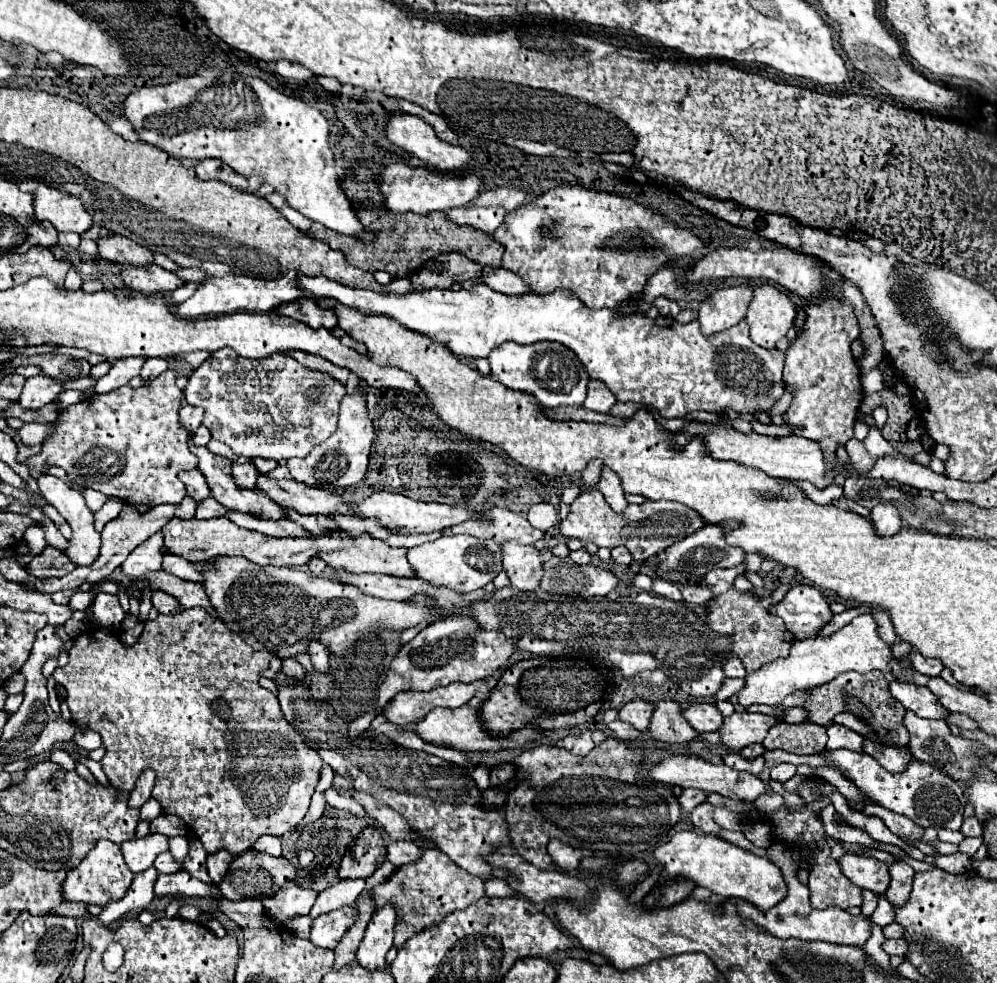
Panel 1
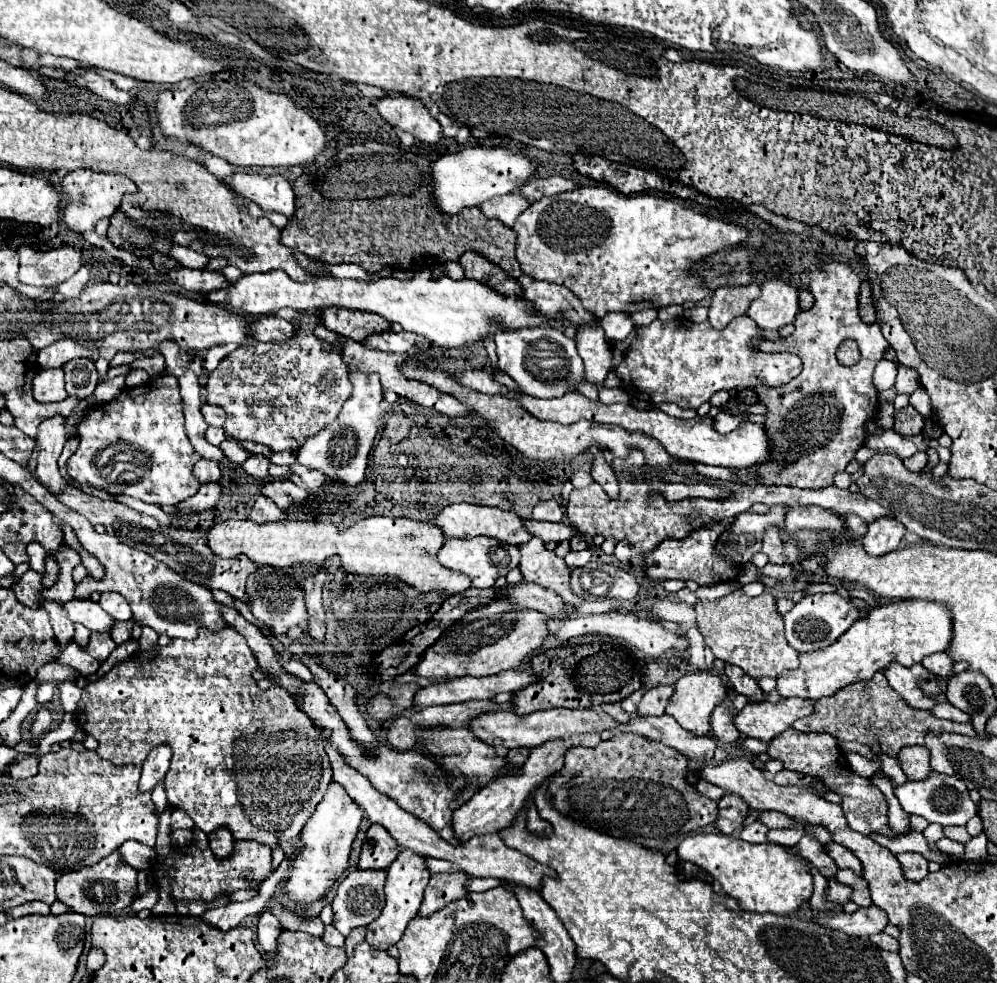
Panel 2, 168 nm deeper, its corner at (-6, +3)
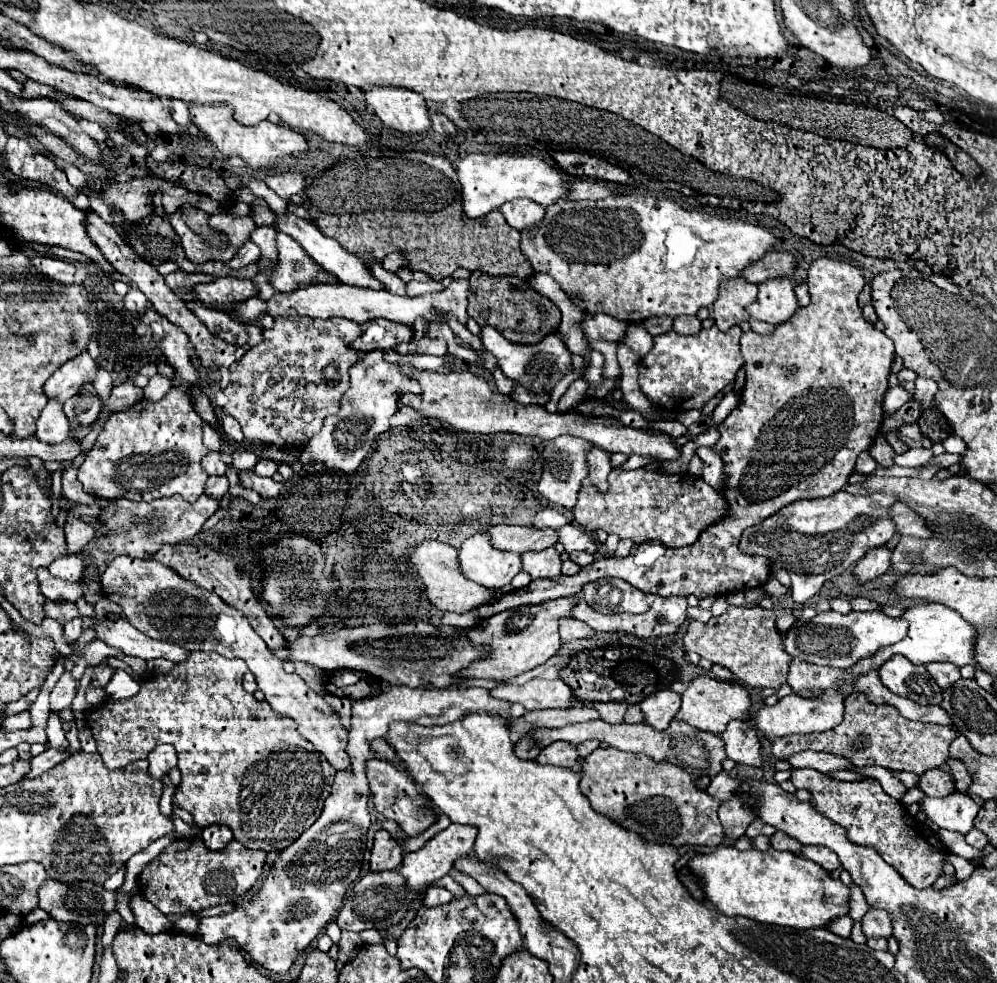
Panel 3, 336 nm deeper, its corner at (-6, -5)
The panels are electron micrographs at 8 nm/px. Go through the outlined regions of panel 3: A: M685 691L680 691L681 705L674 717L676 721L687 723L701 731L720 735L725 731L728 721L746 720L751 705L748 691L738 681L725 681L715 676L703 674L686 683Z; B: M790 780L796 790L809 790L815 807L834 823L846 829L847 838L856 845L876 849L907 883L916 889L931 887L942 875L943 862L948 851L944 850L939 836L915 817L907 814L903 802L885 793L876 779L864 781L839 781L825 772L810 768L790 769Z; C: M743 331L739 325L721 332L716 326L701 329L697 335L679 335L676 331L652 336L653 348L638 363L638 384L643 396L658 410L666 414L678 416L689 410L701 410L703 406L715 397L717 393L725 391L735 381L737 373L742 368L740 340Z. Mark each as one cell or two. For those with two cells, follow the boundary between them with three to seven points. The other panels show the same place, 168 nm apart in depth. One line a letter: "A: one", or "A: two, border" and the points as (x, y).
A: one
B: one
C: one

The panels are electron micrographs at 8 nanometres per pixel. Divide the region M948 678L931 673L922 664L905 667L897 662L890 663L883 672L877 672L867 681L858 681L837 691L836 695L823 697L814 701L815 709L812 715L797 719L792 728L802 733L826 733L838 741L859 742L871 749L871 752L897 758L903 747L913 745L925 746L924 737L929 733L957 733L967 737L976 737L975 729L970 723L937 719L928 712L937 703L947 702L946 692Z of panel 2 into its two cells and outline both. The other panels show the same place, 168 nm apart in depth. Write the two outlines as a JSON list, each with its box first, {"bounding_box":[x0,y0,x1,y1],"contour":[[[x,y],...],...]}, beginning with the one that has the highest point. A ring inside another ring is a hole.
[{"bounding_box":[882,662,948,710],"contour":[[[894,662],[882,673],[889,686],[897,691],[911,708],[928,710],[937,703],[947,702],[948,678],[934,675],[922,664],[905,667]]]},{"bounding_box":[792,672,976,758],"contour":[[[877,672],[867,681],[858,681],[837,691],[836,695],[814,701],[812,715],[797,719],[792,728],[802,733],[826,733],[838,741],[859,742],[871,752],[897,758],[903,747],[925,746],[924,737],[929,733],[957,733],[976,737],[970,723],[937,719],[928,710],[914,709],[898,695],[884,673]]]}]

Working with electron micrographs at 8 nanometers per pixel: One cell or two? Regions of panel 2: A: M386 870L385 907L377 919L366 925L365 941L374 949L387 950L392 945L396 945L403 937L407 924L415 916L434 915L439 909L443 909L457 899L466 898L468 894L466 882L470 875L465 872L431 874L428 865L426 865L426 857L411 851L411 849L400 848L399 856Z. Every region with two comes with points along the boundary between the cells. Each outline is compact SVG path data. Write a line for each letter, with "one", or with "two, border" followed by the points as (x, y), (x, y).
A: two, border (431, 874), (424, 887), (423, 896), (417, 911), (418, 914)

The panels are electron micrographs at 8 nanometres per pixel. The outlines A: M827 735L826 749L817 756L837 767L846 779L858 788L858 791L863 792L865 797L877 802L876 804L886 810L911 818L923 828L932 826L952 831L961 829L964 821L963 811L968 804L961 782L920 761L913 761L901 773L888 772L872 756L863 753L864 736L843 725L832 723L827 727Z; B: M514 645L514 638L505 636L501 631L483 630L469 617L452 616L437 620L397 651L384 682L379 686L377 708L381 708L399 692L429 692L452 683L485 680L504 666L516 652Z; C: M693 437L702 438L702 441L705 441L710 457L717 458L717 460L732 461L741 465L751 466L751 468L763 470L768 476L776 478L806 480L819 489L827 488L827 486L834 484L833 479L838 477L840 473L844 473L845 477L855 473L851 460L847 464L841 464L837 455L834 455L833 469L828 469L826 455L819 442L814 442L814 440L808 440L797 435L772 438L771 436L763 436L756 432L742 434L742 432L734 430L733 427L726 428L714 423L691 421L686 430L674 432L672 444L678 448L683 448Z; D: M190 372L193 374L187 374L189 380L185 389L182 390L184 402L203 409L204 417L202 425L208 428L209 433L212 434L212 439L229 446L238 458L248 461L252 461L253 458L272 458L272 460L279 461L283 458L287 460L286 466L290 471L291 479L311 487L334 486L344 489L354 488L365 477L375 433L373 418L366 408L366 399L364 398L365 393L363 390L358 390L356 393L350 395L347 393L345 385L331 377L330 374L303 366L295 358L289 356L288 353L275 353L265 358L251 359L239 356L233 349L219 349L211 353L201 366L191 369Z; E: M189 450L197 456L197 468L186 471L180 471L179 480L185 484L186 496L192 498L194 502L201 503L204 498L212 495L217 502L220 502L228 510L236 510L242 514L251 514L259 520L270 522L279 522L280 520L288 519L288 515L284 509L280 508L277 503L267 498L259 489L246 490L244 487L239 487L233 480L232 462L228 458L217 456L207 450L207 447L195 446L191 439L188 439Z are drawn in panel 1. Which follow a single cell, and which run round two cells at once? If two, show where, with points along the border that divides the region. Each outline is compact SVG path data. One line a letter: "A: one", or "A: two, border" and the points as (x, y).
A: two, border (826, 749), (847, 747), (862, 753)
B: one
C: one
D: two, border (347, 393), (339, 403), (336, 429), (303, 457), (291, 457), (287, 461)
E: two, border (196, 468), (202, 473), (211, 494)

